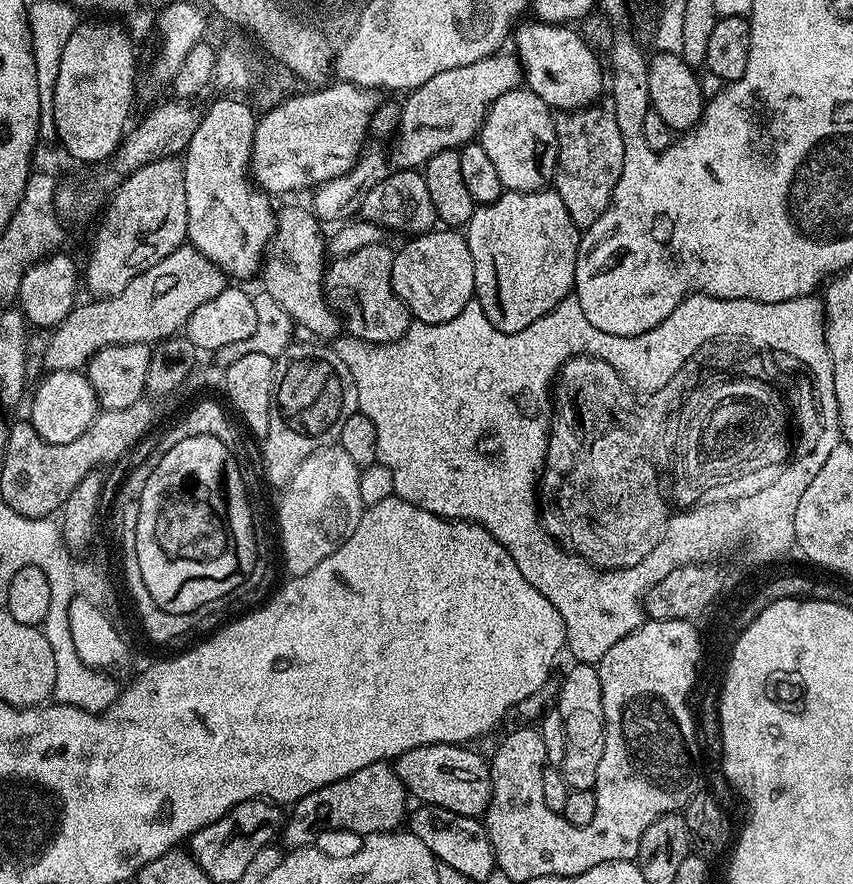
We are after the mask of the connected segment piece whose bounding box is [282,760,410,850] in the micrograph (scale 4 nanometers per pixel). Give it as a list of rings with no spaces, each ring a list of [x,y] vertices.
[[[379,760],[370,766],[362,766],[362,770],[354,770],[346,778],[338,782],[330,782],[330,786],[322,786],[322,790],[314,790],[314,794],[306,794],[296,804],[291,805],[282,825],[283,847],[288,850],[307,848],[315,845],[323,832],[353,832],[357,838],[372,836],[376,832],[394,832],[405,823],[409,811],[410,793],[398,778],[395,767],[391,763]]]

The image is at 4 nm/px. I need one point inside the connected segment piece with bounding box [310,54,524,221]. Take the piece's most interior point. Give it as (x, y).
(447, 111)

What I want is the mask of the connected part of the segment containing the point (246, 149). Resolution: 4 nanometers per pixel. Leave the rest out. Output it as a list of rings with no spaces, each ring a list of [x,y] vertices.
[[[220,98],[201,115],[198,130],[194,130],[194,138],[190,138],[188,148],[182,153],[184,177],[186,178],[186,230],[187,243],[191,244],[214,266],[223,270],[229,278],[244,280],[261,271],[264,254],[276,230],[276,212],[267,195],[256,187],[251,175],[252,139],[256,129],[257,117],[252,116],[252,108],[243,104],[240,98]]]

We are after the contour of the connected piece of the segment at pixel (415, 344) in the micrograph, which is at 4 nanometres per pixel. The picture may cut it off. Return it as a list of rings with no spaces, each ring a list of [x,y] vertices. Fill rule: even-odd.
[[[575,294],[562,298],[562,302],[558,302],[558,306],[554,306],[554,310],[550,310],[550,314],[546,314],[542,318],[538,318],[534,322],[530,322],[530,326],[526,326],[520,332],[503,332],[494,327],[494,325],[486,318],[486,314],[482,310],[482,306],[478,303],[468,304],[462,310],[462,314],[458,314],[454,318],[450,318],[450,322],[438,322],[437,324],[422,324],[419,322],[409,323],[406,334],[402,334],[400,340],[395,340],[393,344],[369,344],[367,340],[361,340],[359,336],[344,334],[340,341],[334,344],[337,354],[342,358],[342,362],[346,362],[346,366],[350,370],[350,374],[356,383],[356,393],[358,394],[358,402],[356,403],[358,411],[364,416],[370,418],[370,422],[374,422],[374,430],[378,434],[378,446],[376,454],[379,463],[387,466],[390,474],[394,478],[394,493],[401,496],[406,502],[416,504],[422,510],[430,510],[436,516],[445,516],[448,520],[469,520],[472,523],[480,524],[488,533],[494,537],[502,547],[510,554],[510,558],[514,558],[514,566],[518,566],[518,570],[522,570],[522,578],[526,578],[526,582],[530,582],[530,586],[534,586],[534,590],[538,590],[538,594],[542,594],[542,598],[546,598],[550,602],[550,606],[554,606],[554,610],[558,610],[558,614],[564,623],[564,639],[566,641],[567,655],[572,655],[573,661],[599,665],[600,660],[606,654],[606,650],[610,650],[610,646],[614,646],[614,642],[618,642],[622,638],[626,638],[626,634],[630,634],[634,629],[640,627],[646,619],[646,613],[643,606],[643,598],[648,590],[653,587],[659,580],[665,577],[665,573],[669,572],[669,568],[684,560],[695,559],[696,557],[708,556],[709,552],[715,552],[729,548],[729,545],[736,544],[737,541],[747,540],[754,542],[754,550],[766,551],[779,548],[786,548],[790,544],[791,537],[791,519],[790,514],[793,513],[793,507],[797,502],[796,496],[799,490],[804,487],[800,474],[794,474],[794,470],[786,470],[786,474],[781,476],[773,476],[770,480],[770,491],[765,490],[763,494],[750,498],[748,495],[741,495],[740,500],[740,516],[716,516],[720,512],[720,508],[716,504],[706,504],[700,502],[693,507],[694,514],[684,514],[684,528],[670,528],[668,530],[667,540],[664,544],[660,544],[656,552],[652,552],[652,556],[648,556],[643,564],[638,568],[632,568],[629,572],[614,576],[598,576],[593,575],[584,564],[572,557],[560,556],[560,552],[556,551],[549,540],[545,539],[544,533],[540,532],[540,528],[536,526],[534,520],[534,508],[532,508],[532,482],[534,482],[534,472],[540,468],[542,464],[542,454],[544,454],[544,428],[548,422],[548,396],[546,396],[546,384],[548,378],[555,376],[566,361],[572,356],[587,355],[597,356],[603,361],[610,362],[618,370],[618,374],[628,383],[635,391],[641,394],[650,392],[658,392],[662,386],[666,386],[666,382],[670,382],[670,378],[674,378],[674,374],[678,374],[678,370],[682,370],[685,362],[693,359],[703,344],[708,344],[711,340],[719,341],[721,338],[730,338],[734,334],[744,332],[744,336],[753,336],[753,339],[760,340],[763,345],[773,345],[775,348],[784,349],[799,356],[801,360],[808,361],[808,365],[813,367],[813,371],[817,372],[818,378],[825,384],[831,381],[834,376],[834,366],[830,358],[830,350],[826,346],[826,338],[824,337],[824,305],[815,295],[803,296],[802,298],[790,298],[786,302],[758,302],[757,300],[747,300],[746,298],[730,298],[723,300],[717,296],[702,296],[693,294],[687,296],[674,312],[668,318],[662,318],[662,322],[658,322],[658,326],[654,326],[650,330],[646,330],[644,334],[637,336],[619,336],[618,334],[610,334],[606,330],[598,330],[591,322],[590,318],[586,318],[586,314],[582,314],[582,306],[578,302]]]

